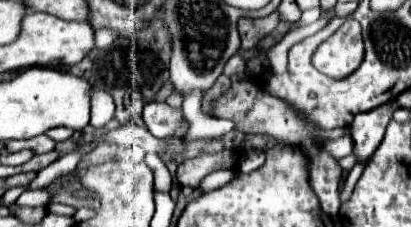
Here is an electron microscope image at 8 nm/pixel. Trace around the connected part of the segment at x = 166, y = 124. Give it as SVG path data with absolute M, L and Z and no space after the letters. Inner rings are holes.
M148 102L144 106L144 124L156 138L172 138L176 130L186 126L186 118L182 106L174 108L166 102Z

